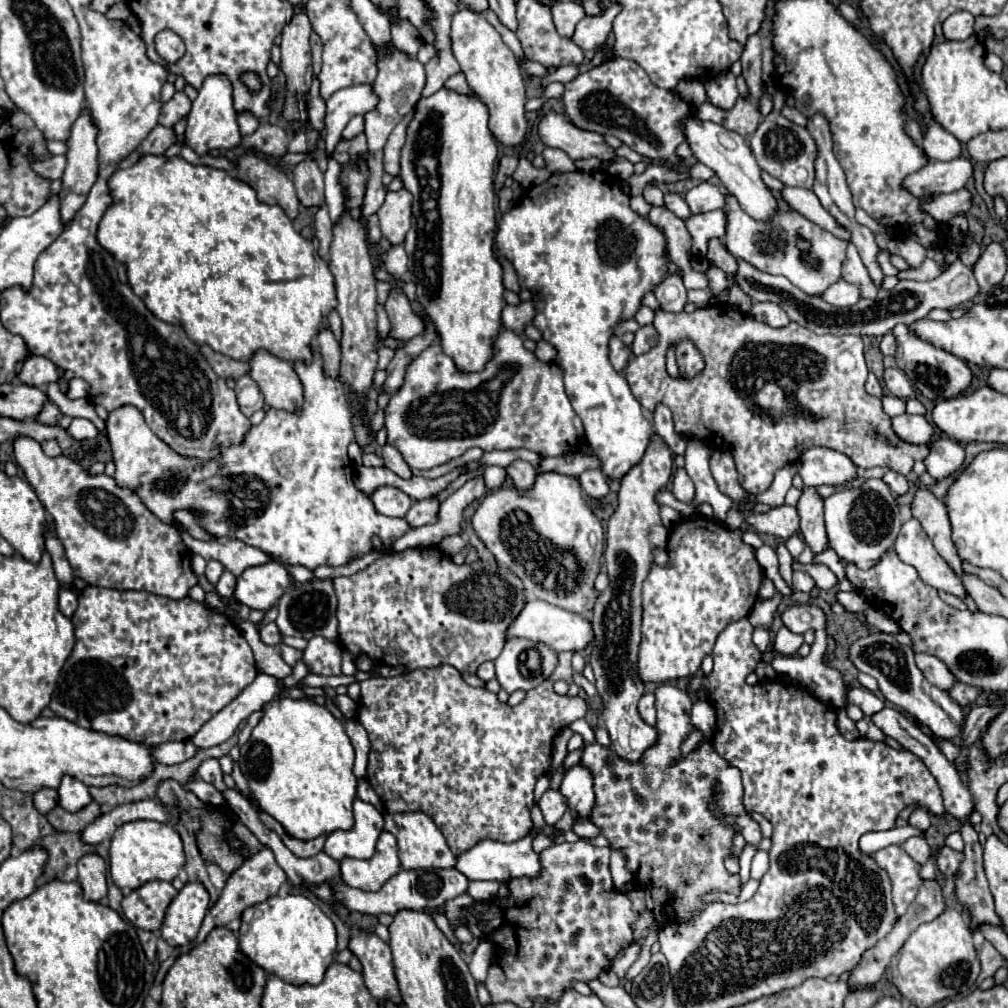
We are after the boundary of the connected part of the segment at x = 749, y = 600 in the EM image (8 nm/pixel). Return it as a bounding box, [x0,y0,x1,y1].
[638,516,762,684]

